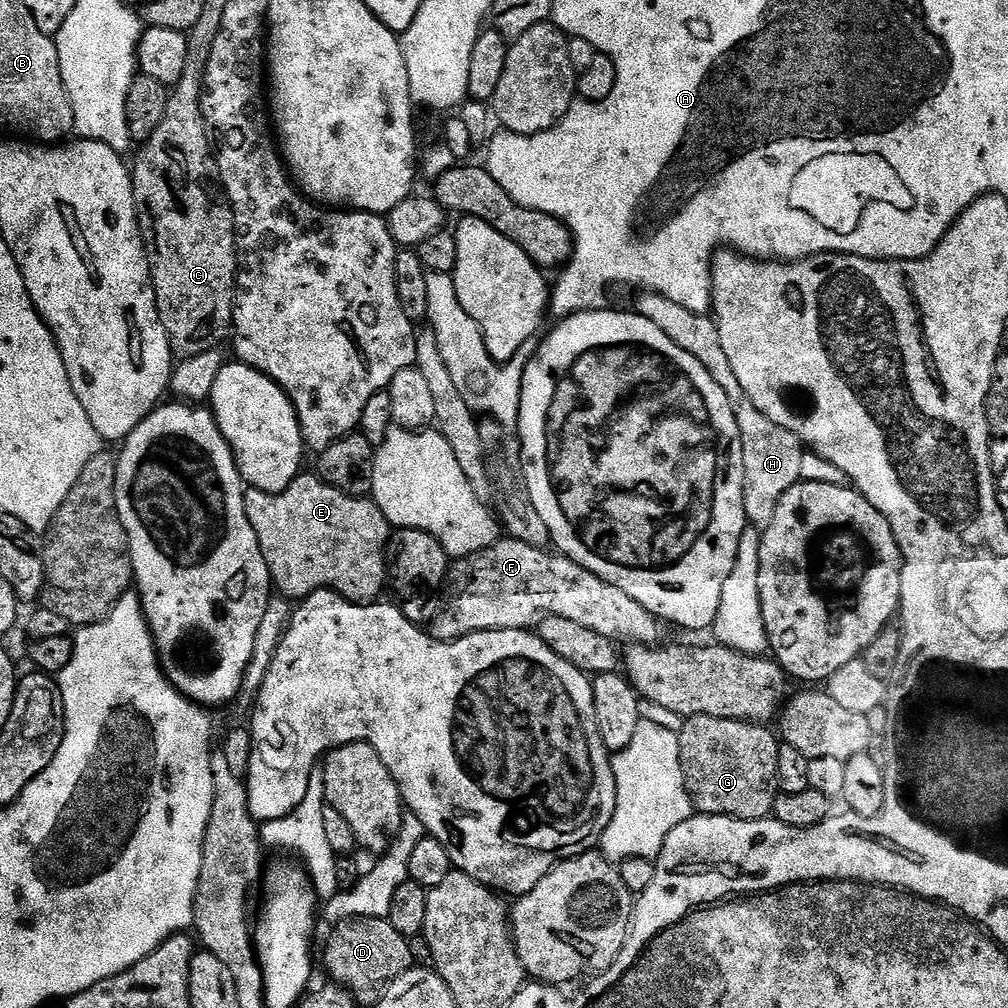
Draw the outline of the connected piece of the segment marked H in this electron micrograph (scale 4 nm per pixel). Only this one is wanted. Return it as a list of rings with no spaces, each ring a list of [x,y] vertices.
[[[644,292],[642,298],[642,306],[638,310],[640,315],[645,316],[650,322],[654,322],[654,326],[658,326],[658,330],[662,330],[662,334],[666,334],[666,338],[670,338],[670,342],[674,342],[674,346],[682,346],[682,350],[686,350],[686,354],[694,354],[694,358],[698,358],[698,362],[702,362],[702,366],[706,366],[706,370],[710,370],[710,378],[714,378],[714,382],[718,382],[718,386],[722,386],[722,390],[726,390],[726,398],[730,398],[742,438],[744,509],[751,527],[761,530],[767,528],[768,523],[774,518],[774,510],[778,506],[782,494],[786,494],[786,490],[801,483],[800,475],[802,474],[802,458],[806,451],[805,445],[801,444],[800,439],[793,432],[786,430],[778,422],[772,422],[770,418],[766,418],[766,414],[762,414],[762,410],[758,410],[754,406],[754,402],[750,402],[750,398],[746,398],[742,386],[738,386],[738,378],[734,378],[734,369],[730,366],[730,358],[726,358],[726,350],[722,348],[722,338],[718,334],[718,326],[711,315],[686,310],[684,306],[678,306],[678,302],[670,302],[668,298],[658,295],[657,292]]]

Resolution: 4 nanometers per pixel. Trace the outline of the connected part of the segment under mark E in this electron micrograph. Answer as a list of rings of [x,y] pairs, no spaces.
[[[319,475],[296,477],[286,490],[263,492],[249,487],[244,494],[246,518],[258,534],[258,546],[266,558],[266,566],[272,575],[273,585],[289,597],[303,598],[322,588],[331,588],[353,602],[372,602],[380,591],[386,588],[386,553],[388,541],[394,531],[387,517],[377,506],[375,500],[360,494],[345,492],[343,488],[328,483]]]

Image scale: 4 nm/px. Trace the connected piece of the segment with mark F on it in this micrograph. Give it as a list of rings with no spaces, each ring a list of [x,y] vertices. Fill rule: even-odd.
[[[500,538],[486,550],[459,557],[449,567],[446,607],[431,621],[430,635],[435,640],[460,640],[475,632],[497,632],[507,628],[527,629],[545,616],[557,616],[570,618],[570,622],[579,622],[581,626],[587,626],[614,642],[625,640],[625,645],[628,646],[656,646],[663,641],[660,639],[664,636],[665,625],[659,616],[646,610],[646,606],[634,602],[634,598],[630,598],[630,594],[625,594],[623,590],[618,590],[618,586],[610,586],[610,582],[606,582],[598,574],[586,570],[581,564],[575,564],[569,556],[551,556],[550,553],[548,548],[539,548],[521,540]]]

